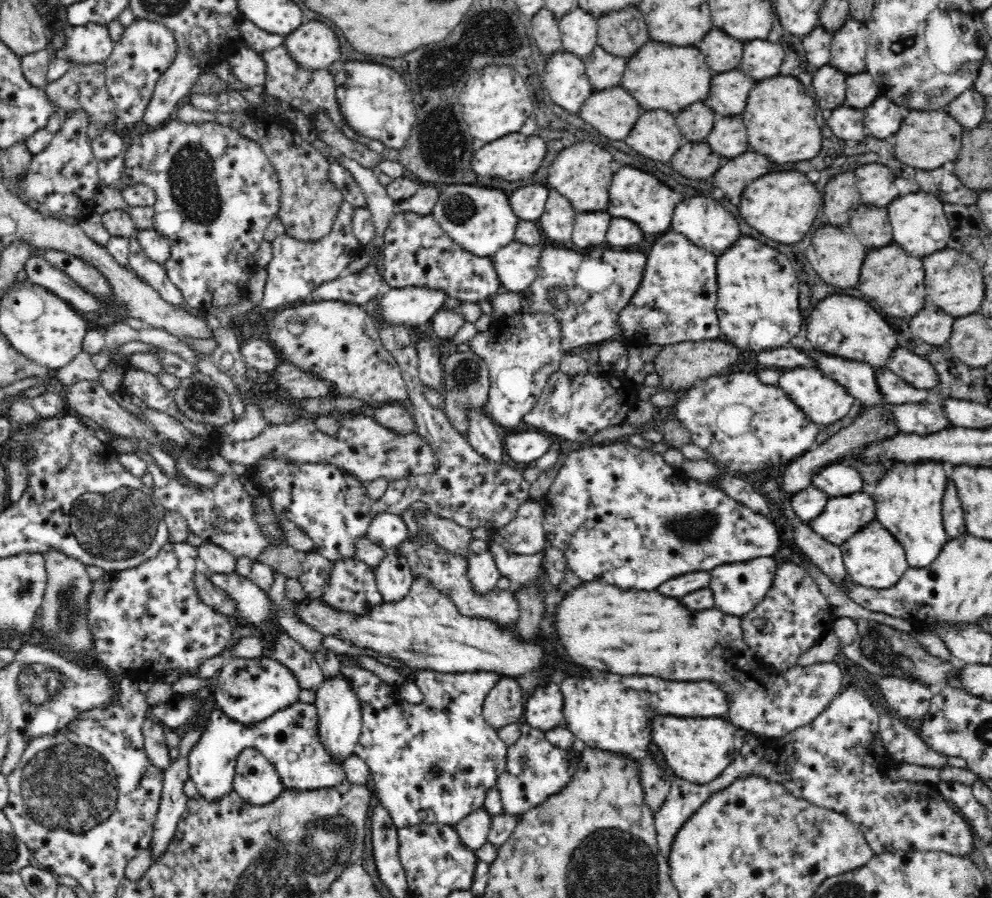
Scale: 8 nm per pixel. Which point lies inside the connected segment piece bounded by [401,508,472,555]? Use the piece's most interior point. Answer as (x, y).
(454, 538)

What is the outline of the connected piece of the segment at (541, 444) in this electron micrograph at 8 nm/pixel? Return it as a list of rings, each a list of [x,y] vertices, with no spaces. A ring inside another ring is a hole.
[[[539,431],[513,432],[504,441],[506,454],[512,460],[530,465],[551,450],[550,438]]]

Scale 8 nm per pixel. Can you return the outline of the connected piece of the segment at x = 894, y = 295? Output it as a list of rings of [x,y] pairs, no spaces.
[[[896,244],[872,250],[866,254],[858,290],[864,292],[864,296],[868,296],[872,302],[876,302],[880,306],[888,306],[888,308],[880,308],[880,310],[890,316],[896,316],[896,318],[914,316],[916,312],[920,312],[924,308],[924,298],[926,298],[922,260],[908,256]]]

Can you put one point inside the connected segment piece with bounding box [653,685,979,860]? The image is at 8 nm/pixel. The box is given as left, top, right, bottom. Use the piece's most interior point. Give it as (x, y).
(838, 761)

